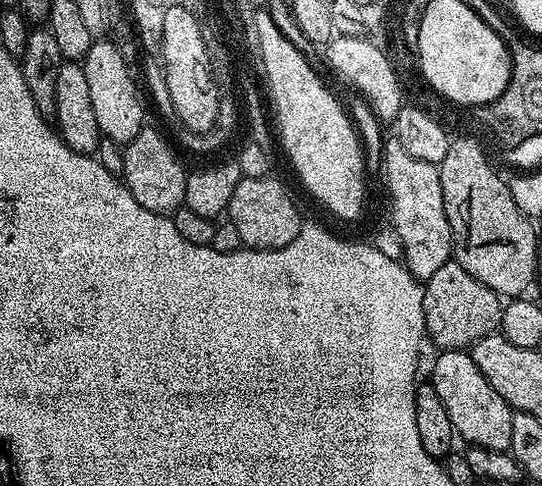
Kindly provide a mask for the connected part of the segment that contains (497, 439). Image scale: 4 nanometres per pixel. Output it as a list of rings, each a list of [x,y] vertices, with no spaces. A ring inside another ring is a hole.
[[[468,349],[442,350],[433,362],[432,386],[439,394],[447,415],[450,416],[454,435],[469,446],[508,451],[511,444],[511,420],[515,413],[512,406],[487,384],[483,372],[475,364]]]

